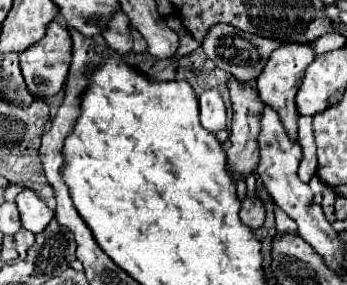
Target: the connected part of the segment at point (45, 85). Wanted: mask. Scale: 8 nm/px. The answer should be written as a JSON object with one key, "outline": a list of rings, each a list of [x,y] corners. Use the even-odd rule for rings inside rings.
{"outline":[[[57,19],[51,21],[47,25],[47,33],[43,35],[43,39],[39,39],[37,43],[29,45],[25,51],[19,53],[19,63],[21,63],[21,73],[27,83],[27,89],[35,99],[57,95],[65,85],[69,63],[71,63],[71,37],[67,27]]]}

